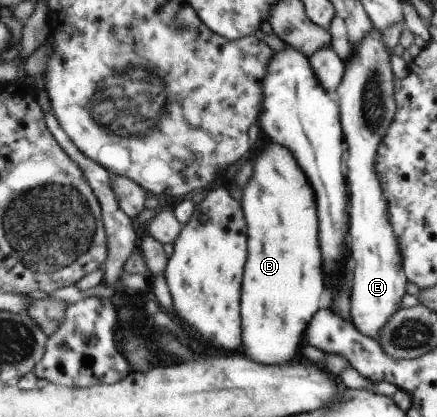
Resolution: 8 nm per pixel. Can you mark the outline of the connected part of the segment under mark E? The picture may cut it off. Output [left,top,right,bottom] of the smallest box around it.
[335,29,406,341]

